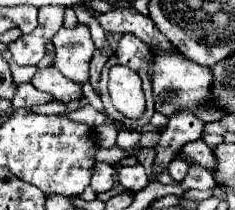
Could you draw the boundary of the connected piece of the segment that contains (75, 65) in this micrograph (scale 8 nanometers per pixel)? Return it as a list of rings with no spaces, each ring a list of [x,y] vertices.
[[[78,23],[72,29],[60,27],[52,43],[56,49],[54,67],[68,79],[84,83],[88,79],[88,63],[94,53],[94,41],[88,25]]]

